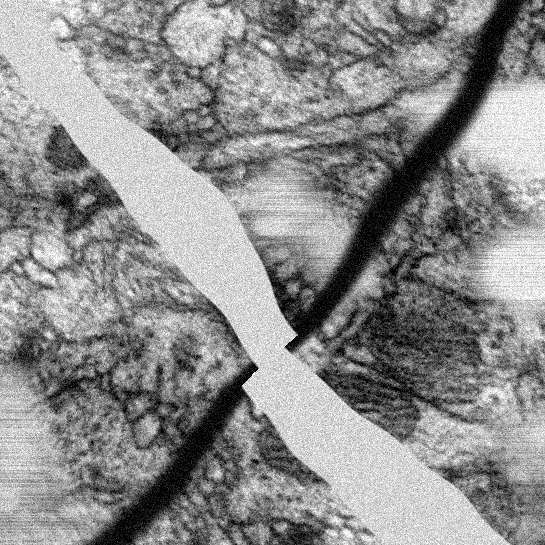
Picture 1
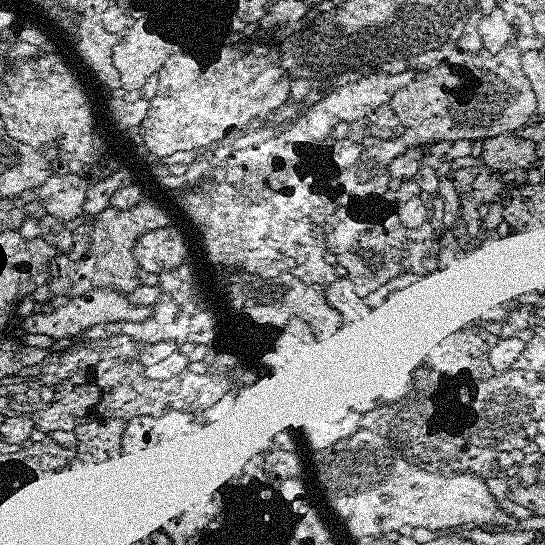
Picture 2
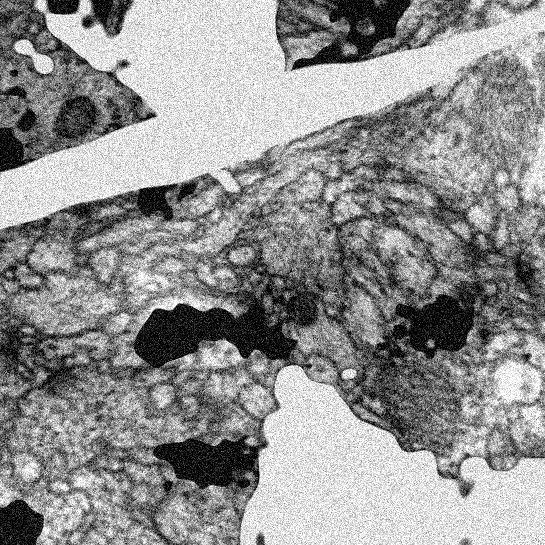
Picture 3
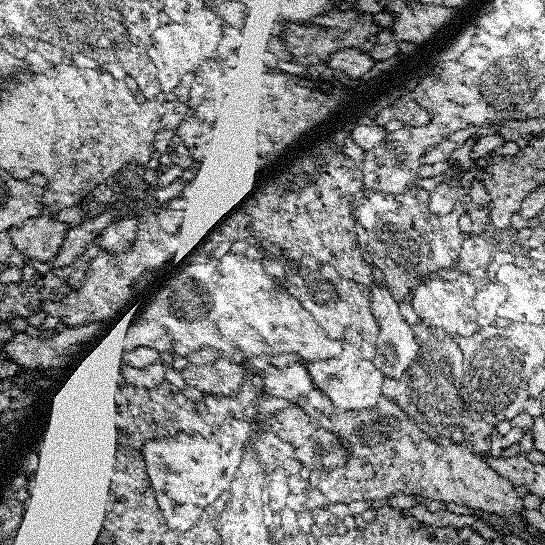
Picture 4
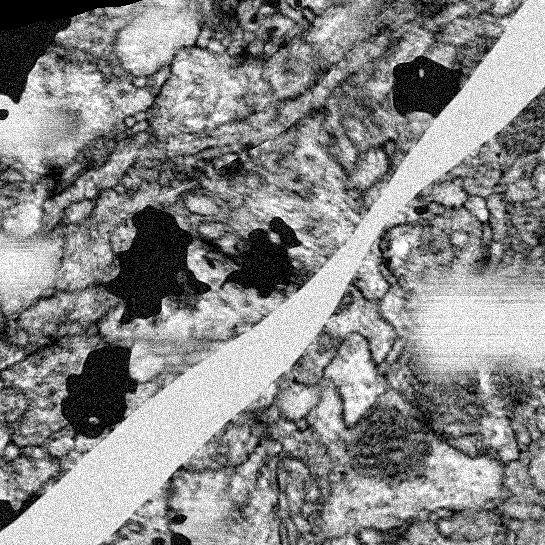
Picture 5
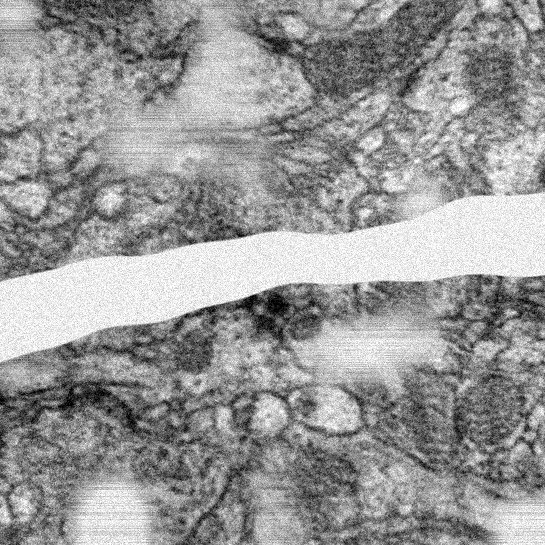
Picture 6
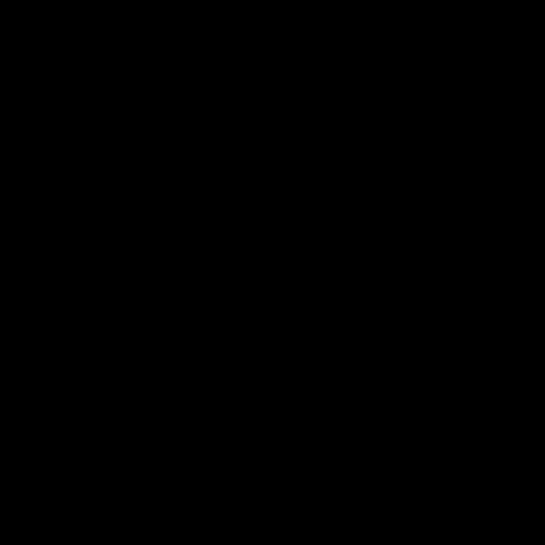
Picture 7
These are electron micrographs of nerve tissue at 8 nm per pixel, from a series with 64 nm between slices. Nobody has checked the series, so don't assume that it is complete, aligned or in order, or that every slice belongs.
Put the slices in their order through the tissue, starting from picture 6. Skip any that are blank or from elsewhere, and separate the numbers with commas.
6, 4, 2, 5, 1, 3

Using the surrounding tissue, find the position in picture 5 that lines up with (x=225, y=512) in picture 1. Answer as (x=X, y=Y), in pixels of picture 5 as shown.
(x=319, y=528)

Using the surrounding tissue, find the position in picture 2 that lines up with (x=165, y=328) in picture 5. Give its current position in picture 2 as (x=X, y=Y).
(x=190, y=326)

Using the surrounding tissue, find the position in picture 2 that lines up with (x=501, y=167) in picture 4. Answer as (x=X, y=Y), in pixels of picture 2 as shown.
(x=468, y=175)

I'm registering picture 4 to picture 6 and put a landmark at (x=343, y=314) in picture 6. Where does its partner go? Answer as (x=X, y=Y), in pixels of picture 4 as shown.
(x=356, y=276)

